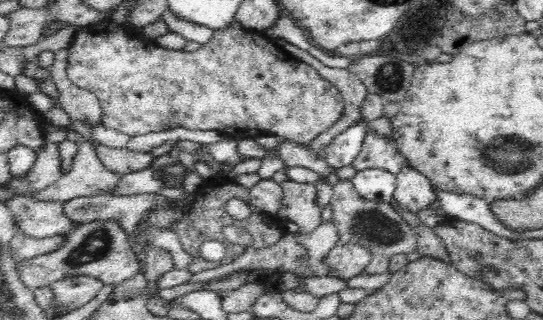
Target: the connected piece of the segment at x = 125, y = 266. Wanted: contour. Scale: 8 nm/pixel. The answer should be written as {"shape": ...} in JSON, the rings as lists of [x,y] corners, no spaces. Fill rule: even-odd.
{"shape":[[[99,220],[81,223],[79,228],[70,233],[67,244],[56,254],[42,254],[28,260],[20,261],[17,269],[22,282],[32,290],[50,286],[58,279],[76,275],[88,275],[100,279],[105,285],[120,284],[132,278],[142,270],[138,255],[133,252],[129,235],[120,227],[118,221]]]}

